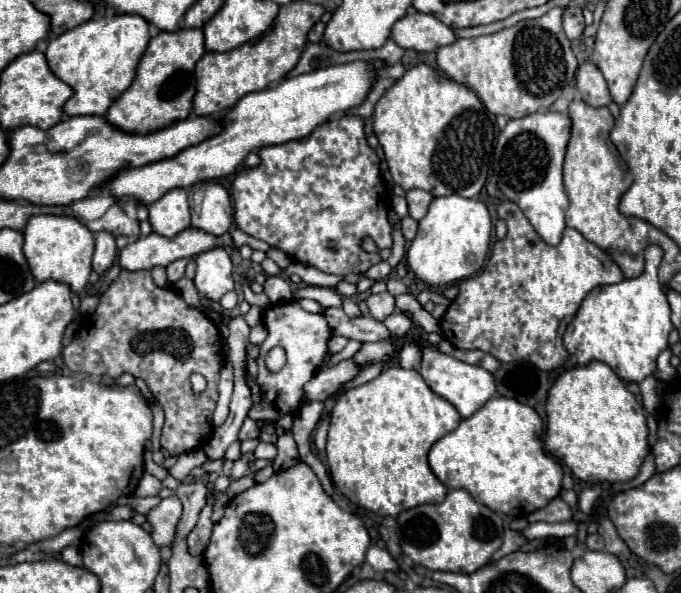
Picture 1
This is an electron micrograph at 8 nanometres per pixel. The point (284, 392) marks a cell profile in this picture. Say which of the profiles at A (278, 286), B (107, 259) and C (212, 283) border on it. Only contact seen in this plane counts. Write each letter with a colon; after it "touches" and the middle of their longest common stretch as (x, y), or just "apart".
A: touches (281, 302)
B: apart
C: apart

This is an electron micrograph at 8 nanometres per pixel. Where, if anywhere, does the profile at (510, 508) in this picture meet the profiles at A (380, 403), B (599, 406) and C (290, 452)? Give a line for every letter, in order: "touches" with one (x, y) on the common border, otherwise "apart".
A: touches (428, 453)
B: touches (545, 450)
C: apart

